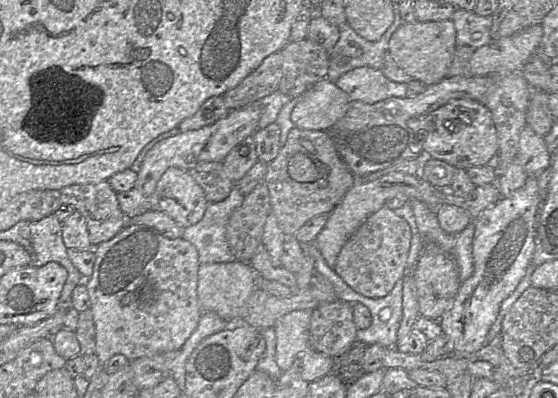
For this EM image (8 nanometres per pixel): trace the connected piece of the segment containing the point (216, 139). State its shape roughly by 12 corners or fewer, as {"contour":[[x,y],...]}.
{"contour":[[255,105],[156,143],[134,188],[153,196],[168,168],[222,162],[258,129]]}

